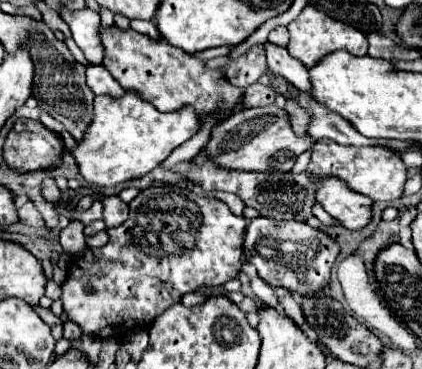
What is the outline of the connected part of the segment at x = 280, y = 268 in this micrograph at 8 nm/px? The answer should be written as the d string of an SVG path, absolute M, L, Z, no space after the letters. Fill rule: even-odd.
M257 217L249 223L245 233L245 259L257 269L257 275L273 287L283 287L301 297L315 297L331 279L331 267L339 255L339 245L321 229L297 221L269 221Z

